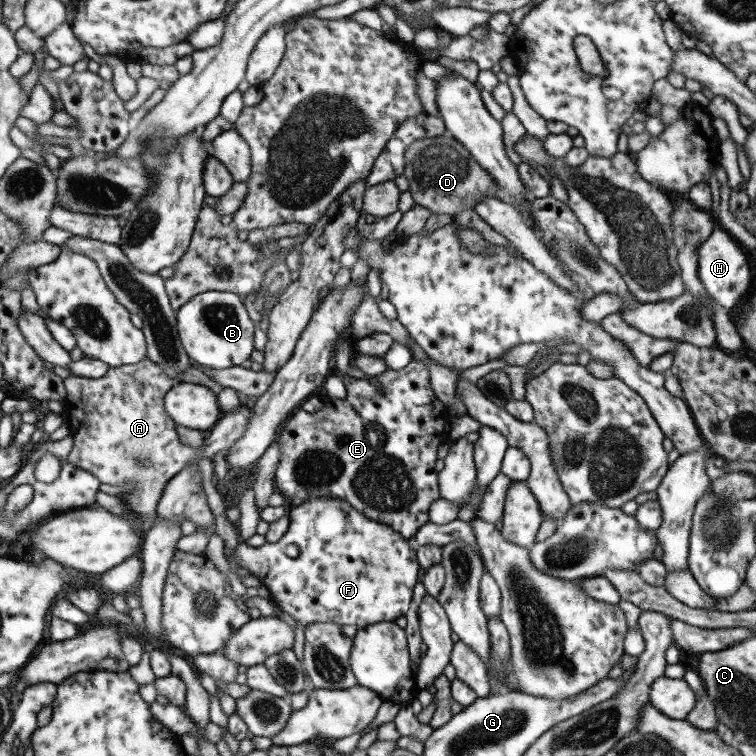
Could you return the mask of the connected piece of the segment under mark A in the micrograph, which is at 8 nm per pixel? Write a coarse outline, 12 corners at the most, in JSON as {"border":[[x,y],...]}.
{"border":[[145,358],[62,379],[66,461],[117,495],[147,531],[163,487],[225,450],[250,407],[199,447],[163,406],[176,384]]}

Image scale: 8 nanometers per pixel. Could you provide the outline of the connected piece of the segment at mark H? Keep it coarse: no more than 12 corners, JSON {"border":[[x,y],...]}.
{"border":[[720,227],[697,248],[696,275],[731,309],[748,292],[744,247]]}

